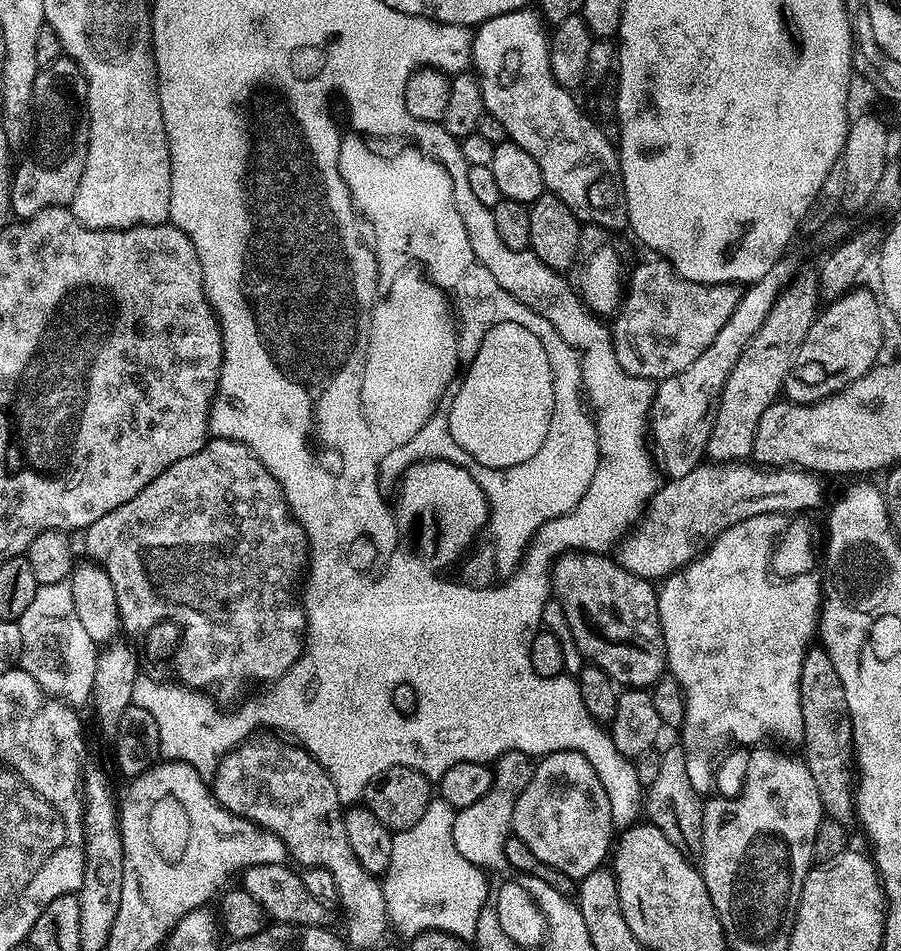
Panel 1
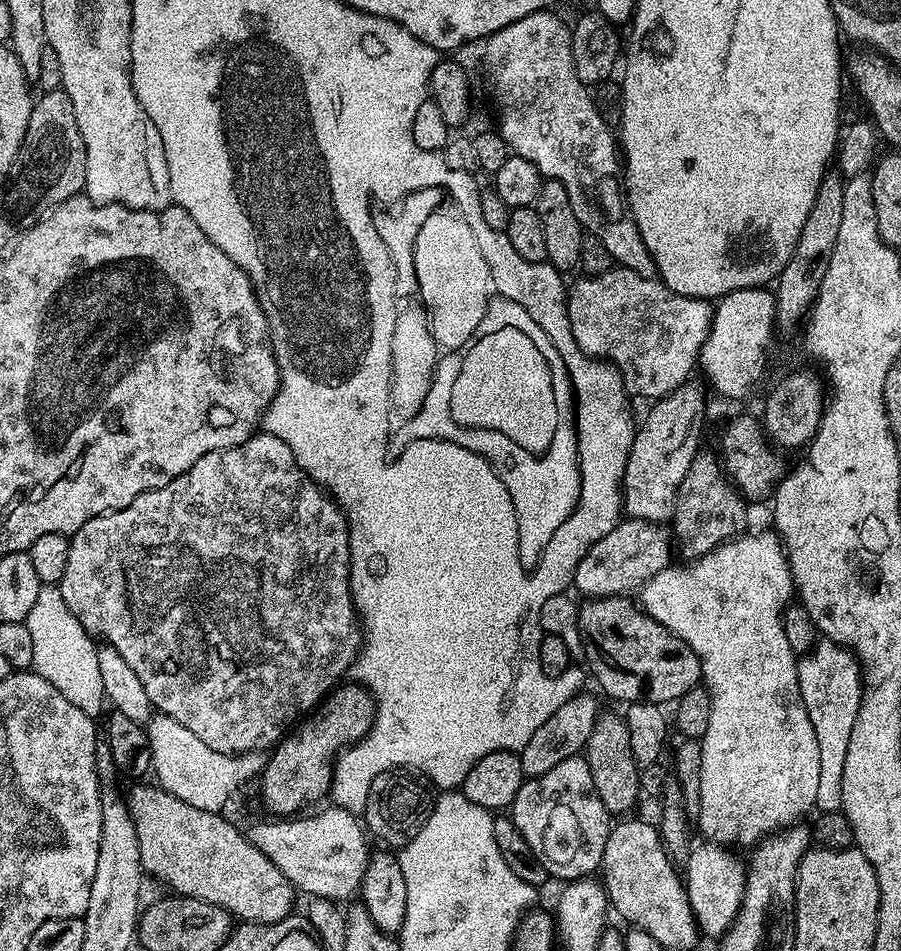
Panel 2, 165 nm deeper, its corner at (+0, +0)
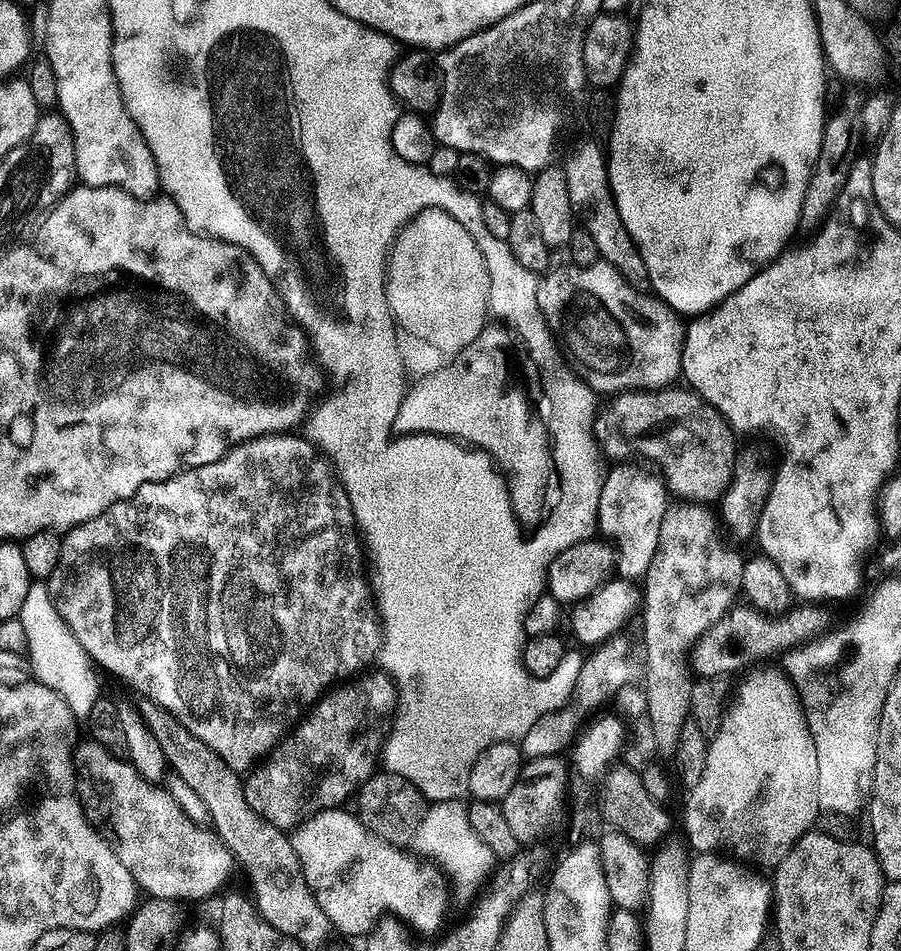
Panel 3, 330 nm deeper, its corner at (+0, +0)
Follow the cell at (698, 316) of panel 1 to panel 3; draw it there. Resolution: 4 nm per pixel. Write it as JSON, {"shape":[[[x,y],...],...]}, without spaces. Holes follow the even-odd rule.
{"shape":[[[597,262],[567,267],[553,267],[539,281],[538,306],[546,318],[548,327],[558,332],[560,328],[559,335],[562,337],[563,347],[574,361],[575,367],[579,369],[580,379],[585,380],[597,394],[655,390],[675,385],[681,375],[680,363],[686,327],[685,321],[676,311],[655,295],[642,293],[630,286],[612,264]]]}

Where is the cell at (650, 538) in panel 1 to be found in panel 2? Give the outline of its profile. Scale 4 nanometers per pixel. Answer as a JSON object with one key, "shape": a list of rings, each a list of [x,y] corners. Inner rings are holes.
{"shape":[[[621,519],[620,523],[606,534],[606,538],[598,538],[588,547],[588,553],[578,562],[574,573],[574,588],[581,592],[581,597],[623,596],[639,589],[654,574],[669,567],[668,544],[670,548],[670,532],[667,527],[651,520]]]}

